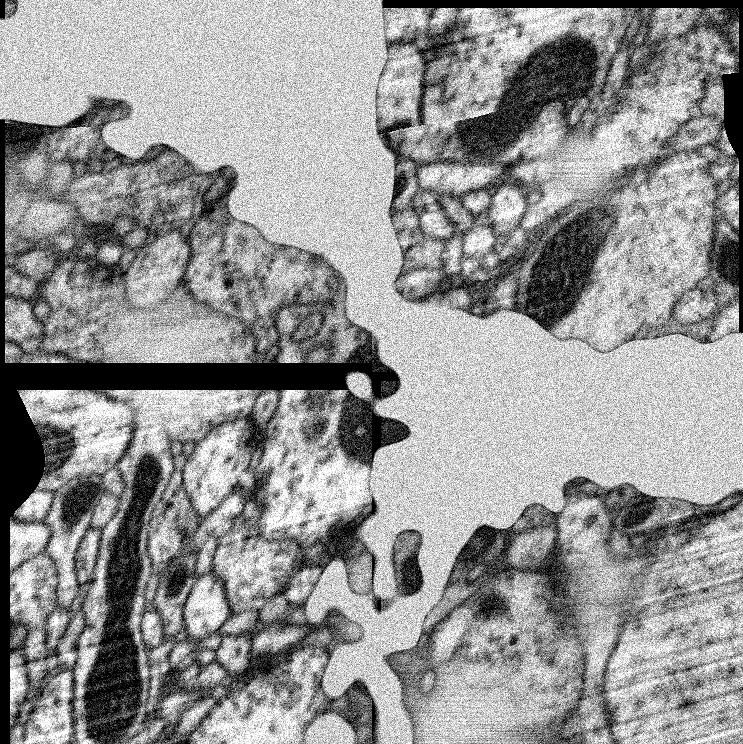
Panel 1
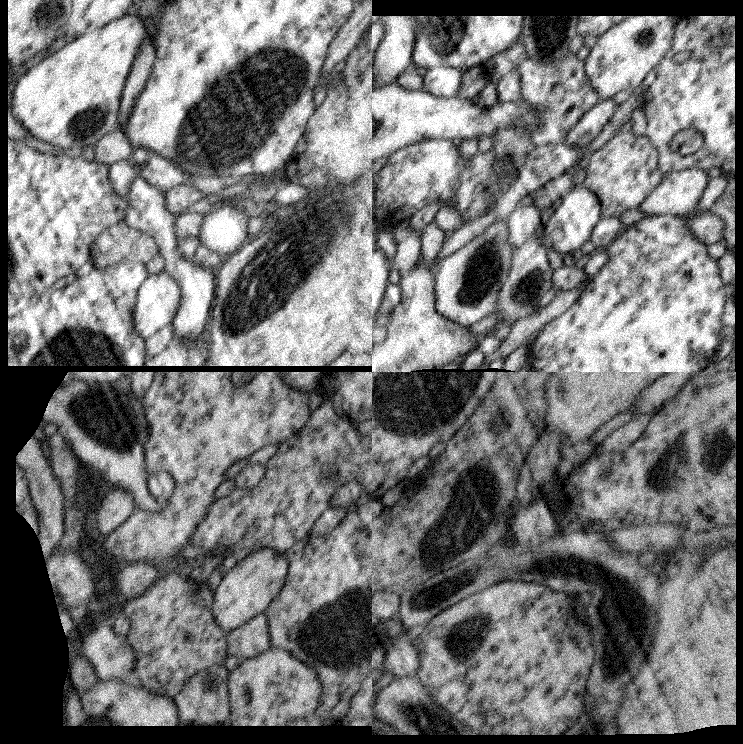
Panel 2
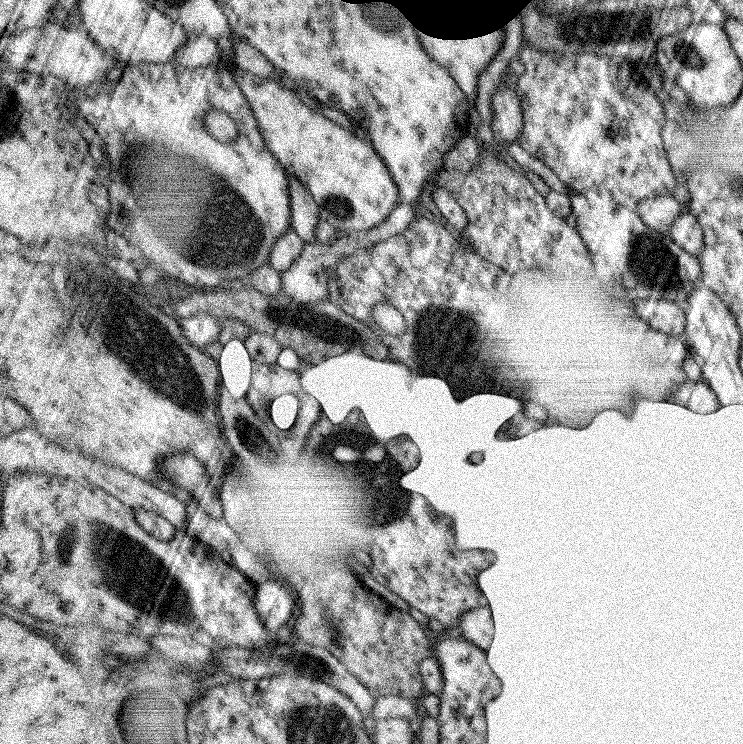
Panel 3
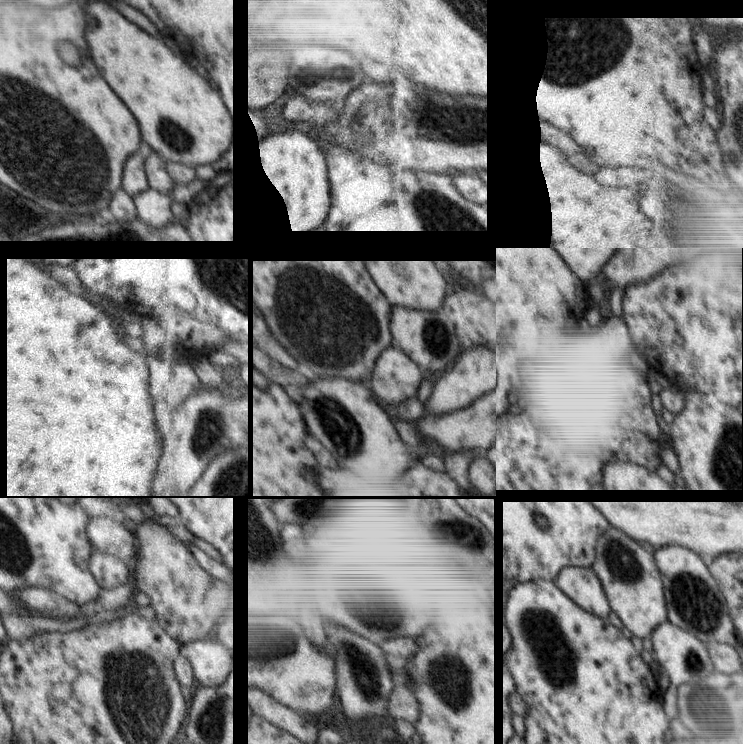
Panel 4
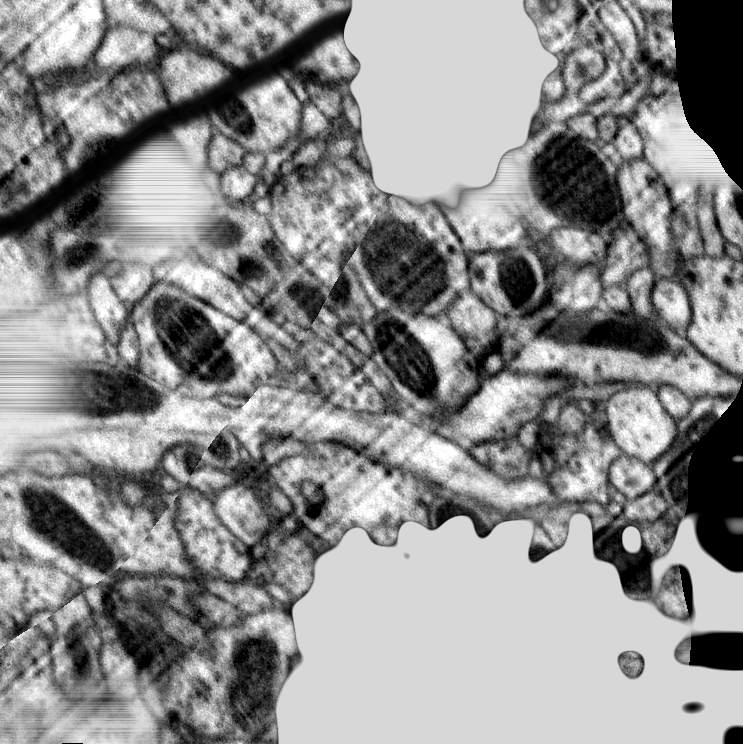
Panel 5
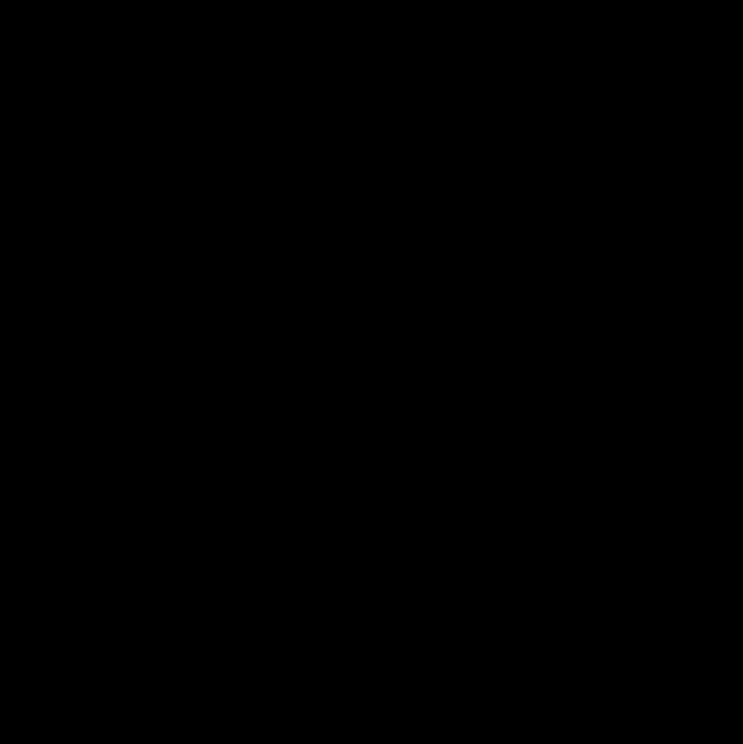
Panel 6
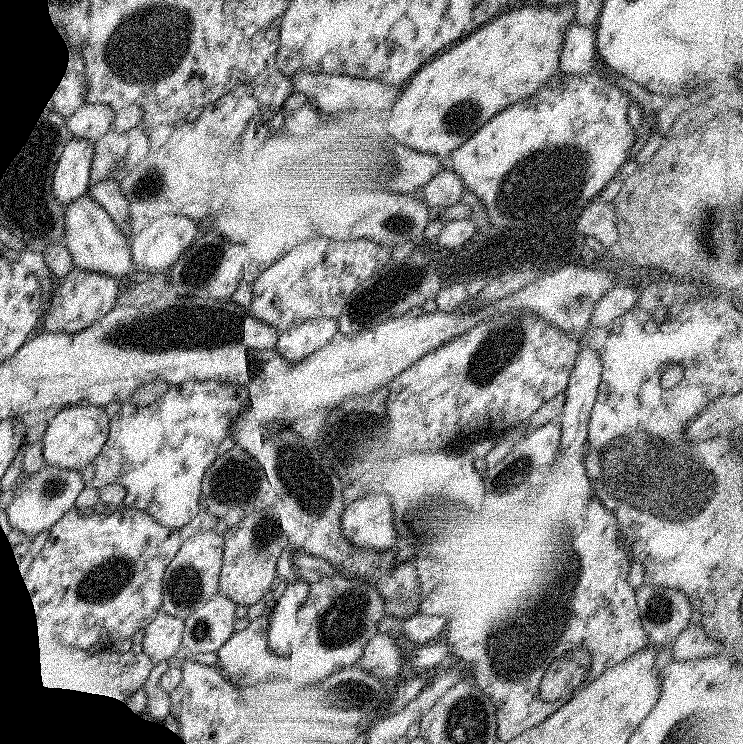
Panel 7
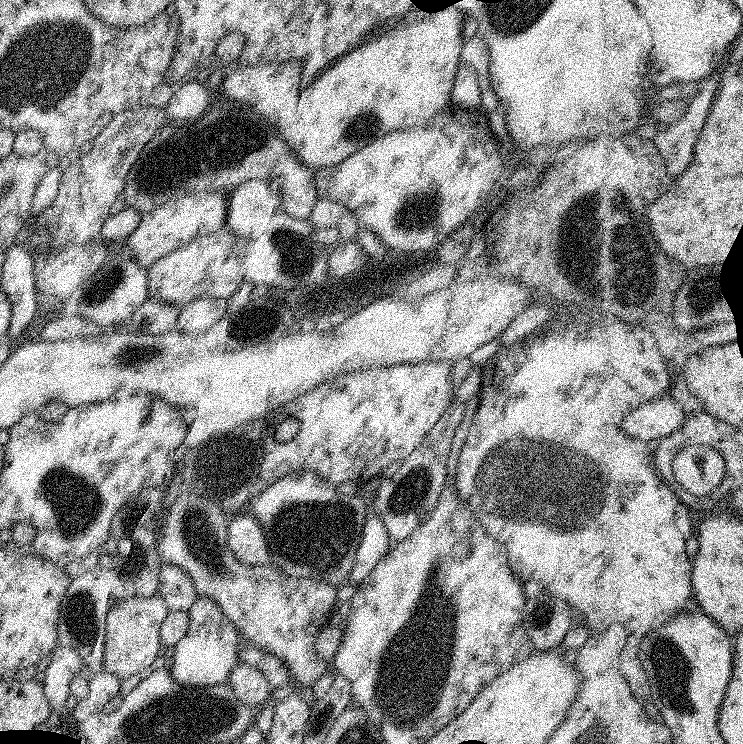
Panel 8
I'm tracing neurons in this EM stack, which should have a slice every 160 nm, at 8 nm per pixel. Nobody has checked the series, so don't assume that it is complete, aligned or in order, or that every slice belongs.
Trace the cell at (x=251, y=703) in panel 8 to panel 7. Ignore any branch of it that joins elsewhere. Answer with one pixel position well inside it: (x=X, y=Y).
(x=380, y=657)

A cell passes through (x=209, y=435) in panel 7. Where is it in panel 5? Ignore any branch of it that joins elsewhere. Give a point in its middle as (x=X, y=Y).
(x=580, y=466)

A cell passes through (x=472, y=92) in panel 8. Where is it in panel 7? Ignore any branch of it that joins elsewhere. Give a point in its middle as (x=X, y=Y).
(x=577, y=58)

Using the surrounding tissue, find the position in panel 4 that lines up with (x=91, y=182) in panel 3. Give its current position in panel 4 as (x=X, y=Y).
(x=689, y=125)

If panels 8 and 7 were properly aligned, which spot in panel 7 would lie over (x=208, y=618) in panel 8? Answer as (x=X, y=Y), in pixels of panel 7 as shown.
(x=321, y=592)

